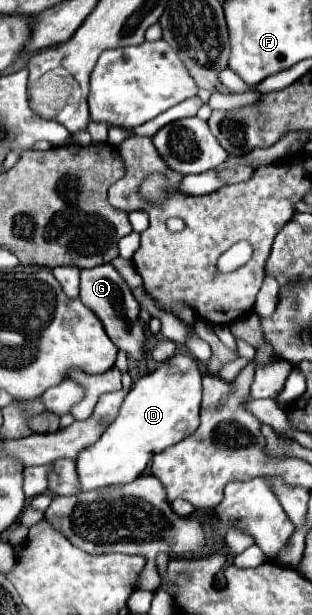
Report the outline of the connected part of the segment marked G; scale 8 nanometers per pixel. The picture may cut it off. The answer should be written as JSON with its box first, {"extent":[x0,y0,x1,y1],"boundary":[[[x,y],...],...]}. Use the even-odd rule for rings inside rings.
{"extent":[81,264,145,364],"boundary":[[[101,264],[97,268],[81,270],[81,302],[95,312],[95,316],[101,320],[107,336],[113,340],[113,344],[125,352],[135,364],[141,364],[145,354],[145,328],[139,320],[139,302],[119,276],[119,272],[111,264]]]}

